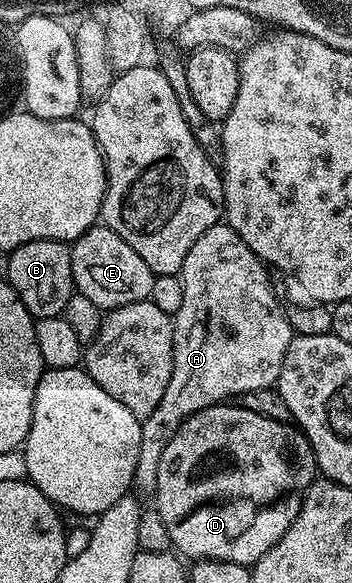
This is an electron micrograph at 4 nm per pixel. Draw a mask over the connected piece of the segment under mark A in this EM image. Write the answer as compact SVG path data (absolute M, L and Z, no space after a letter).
M225 222L210 227L186 254L180 272L184 301L172 319L173 373L170 374L169 386L165 386L161 402L157 402L157 410L141 420L141 450L133 485L140 497L154 497L161 454L165 454L165 446L169 446L173 434L177 434L179 427L192 414L239 398L235 396L243 396L246 392L263 392L266 388L276 387L285 352L295 333L288 322L286 309L277 300L268 273L270 271L260 257L253 254L241 236Z

